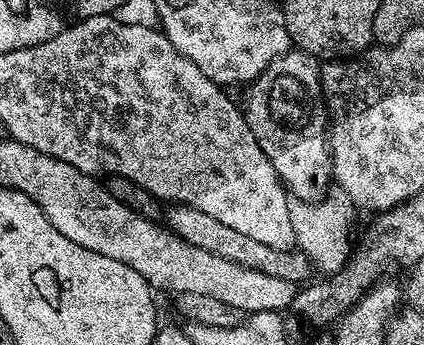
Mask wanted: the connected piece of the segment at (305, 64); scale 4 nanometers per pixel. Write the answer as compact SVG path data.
M291 49L280 56L260 77L256 77L249 84L244 102L246 123L252 129L252 137L264 149L264 157L272 161L272 169L282 178L282 185L295 200L312 203L325 196L332 183L334 166L330 160L330 132L328 130L328 116L326 105L322 102L322 76L319 60L312 55L305 55L303 51Z

